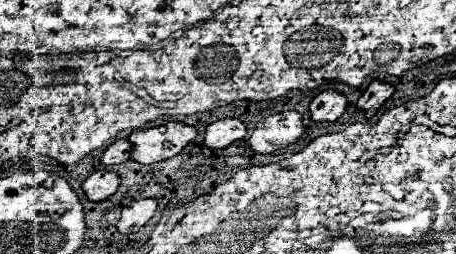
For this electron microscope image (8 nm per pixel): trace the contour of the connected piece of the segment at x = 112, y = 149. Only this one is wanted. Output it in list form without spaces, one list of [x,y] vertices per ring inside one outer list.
[[[119,139],[113,145],[109,145],[107,151],[101,157],[101,165],[103,167],[111,167],[111,165],[119,165],[119,163],[127,161],[129,159],[129,151],[131,151],[129,145],[131,143],[127,143],[127,139]]]

